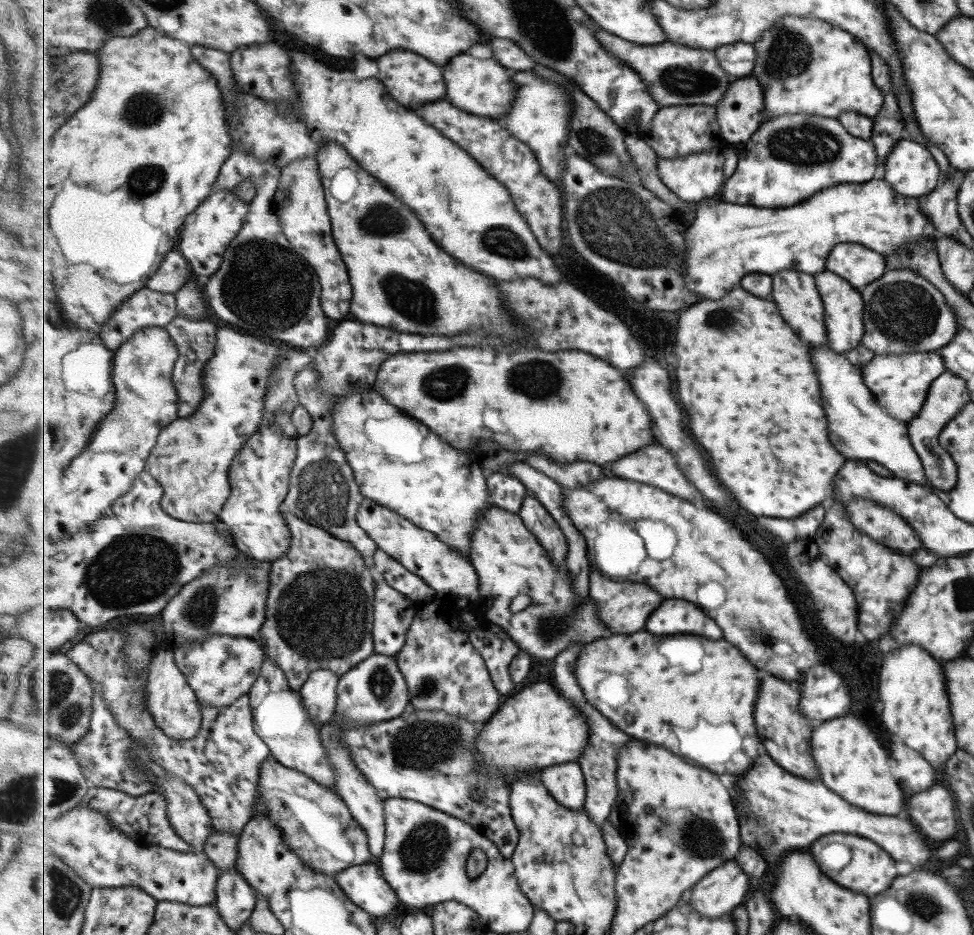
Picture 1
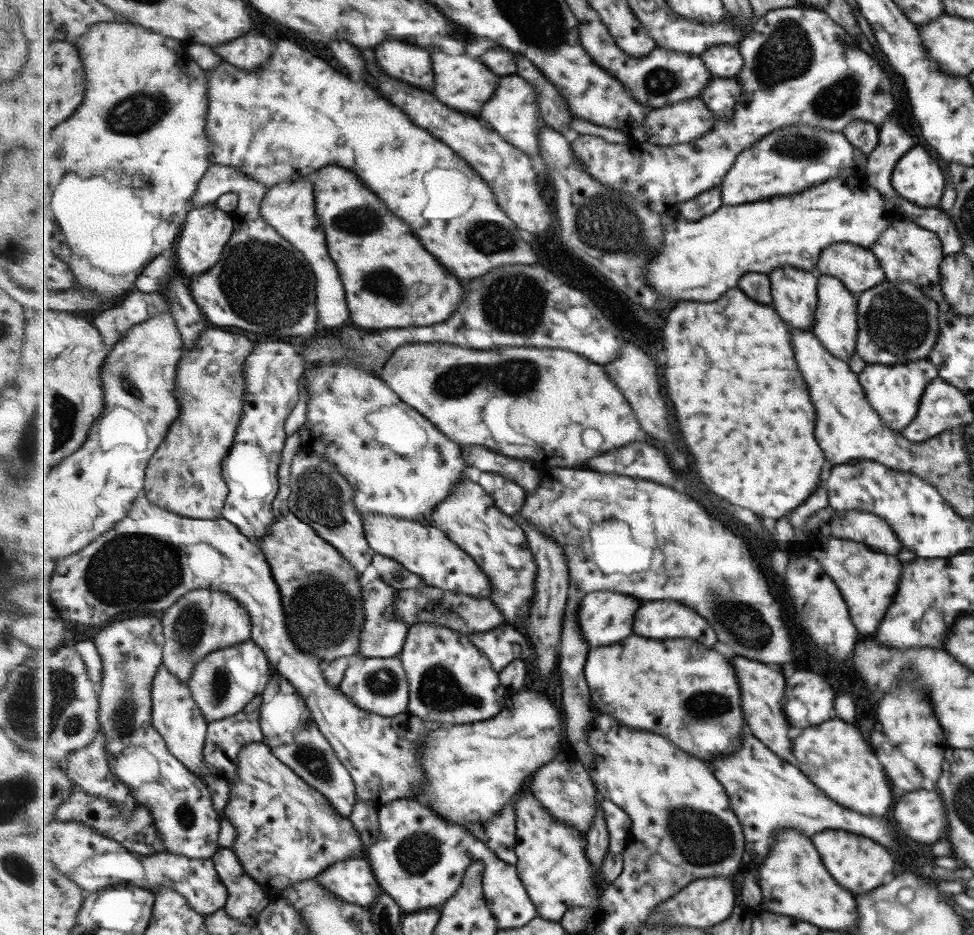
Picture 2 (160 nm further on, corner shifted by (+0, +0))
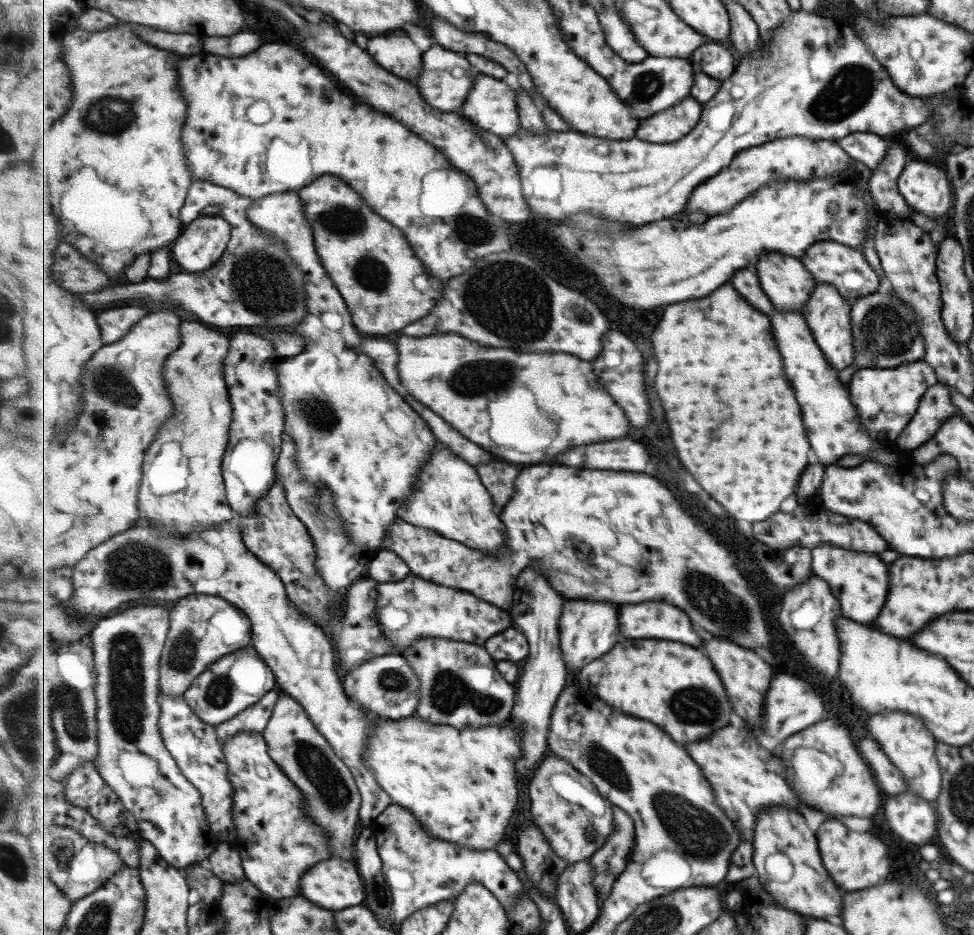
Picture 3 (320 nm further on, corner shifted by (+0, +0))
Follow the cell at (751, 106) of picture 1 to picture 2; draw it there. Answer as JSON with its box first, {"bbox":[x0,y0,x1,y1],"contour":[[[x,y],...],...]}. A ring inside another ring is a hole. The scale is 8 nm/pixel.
{"bbox":[699,77,742,120],"contour":[[[714,77],[699,98],[704,100],[717,117],[729,120],[737,110],[741,95],[742,86],[735,78]]]}

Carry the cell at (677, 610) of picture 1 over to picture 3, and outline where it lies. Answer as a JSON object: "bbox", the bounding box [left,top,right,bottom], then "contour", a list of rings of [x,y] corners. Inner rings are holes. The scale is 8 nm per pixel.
{"bbox":[621,602,703,646],"contour":[[[665,602],[625,604],[621,608],[621,634],[625,638],[659,638],[701,646],[703,638],[691,618],[677,606]]]}

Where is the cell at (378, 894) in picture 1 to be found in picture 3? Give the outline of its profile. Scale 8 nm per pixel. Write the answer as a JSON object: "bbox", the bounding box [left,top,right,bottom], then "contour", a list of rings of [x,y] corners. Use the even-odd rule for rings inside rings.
{"bbox":[300,857,368,911],"contour":[[[333,857],[332,859],[325,860],[325,862],[318,862],[301,877],[301,880],[300,896],[306,897],[311,902],[330,911],[363,905],[368,897],[364,878],[352,859]]]}

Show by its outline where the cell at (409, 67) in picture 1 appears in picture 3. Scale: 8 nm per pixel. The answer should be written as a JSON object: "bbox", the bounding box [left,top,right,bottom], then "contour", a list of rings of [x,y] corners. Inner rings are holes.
{"bbox":[369,30,424,82],"contour":[[[401,30],[385,32],[369,40],[369,54],[398,77],[415,82],[424,69],[424,52]]]}

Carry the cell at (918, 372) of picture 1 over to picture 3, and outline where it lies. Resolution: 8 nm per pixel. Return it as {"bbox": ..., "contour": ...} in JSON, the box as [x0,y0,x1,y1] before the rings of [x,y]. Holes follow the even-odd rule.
{"bbox":[847,360,937,444],"contour":[[[923,360],[900,364],[895,368],[889,367],[865,367],[857,369],[847,384],[848,394],[851,396],[851,403],[857,406],[857,414],[866,433],[876,441],[892,444],[896,436],[905,428],[909,419],[913,416],[922,394],[929,386],[937,384],[936,376],[929,365]]]}

